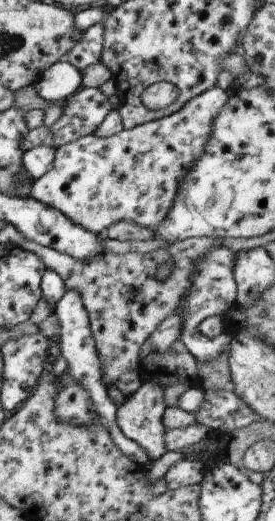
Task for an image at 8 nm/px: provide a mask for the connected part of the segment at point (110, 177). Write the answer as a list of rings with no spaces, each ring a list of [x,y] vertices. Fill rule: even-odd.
[[[215,85],[190,99],[177,113],[131,129],[123,129],[109,137],[91,134],[59,146],[56,148],[52,166],[34,180],[31,196],[49,207],[58,209],[72,219],[73,223],[93,233],[104,234],[113,223],[120,221],[130,221],[141,227],[157,229],[163,218],[169,215],[177,199],[177,189],[181,181],[185,179],[185,175],[189,175],[193,163],[201,159],[209,135],[213,131],[213,121],[221,113],[221,108],[225,107],[227,99],[228,92]]]

